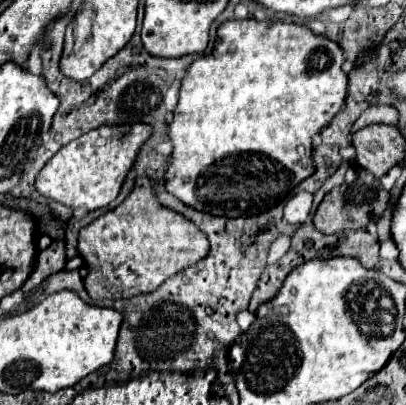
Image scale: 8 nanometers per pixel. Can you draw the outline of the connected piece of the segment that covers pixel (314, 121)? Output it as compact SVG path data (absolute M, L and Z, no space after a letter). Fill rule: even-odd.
M254 18L246 20L228 20L218 28L218 42L214 46L214 52L210 56L198 58L190 64L186 70L186 78L180 86L180 102L174 110L174 118L170 122L170 140L174 144L174 152L170 156L170 164L166 170L166 190L174 194L184 204L190 204L196 210L214 214L214 216L226 216L226 218L238 218L238 216L256 216L262 214L282 200L286 200L302 180L312 176L316 172L314 160L312 160L312 138L322 132L324 126L342 110L342 104L346 100L346 86L348 86L348 74L342 70L344 64L344 50L340 44L328 40L326 36L314 34L310 28L300 24L286 24L286 22L260 22Z

